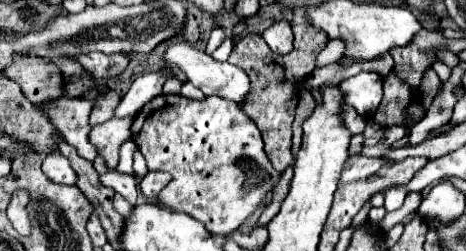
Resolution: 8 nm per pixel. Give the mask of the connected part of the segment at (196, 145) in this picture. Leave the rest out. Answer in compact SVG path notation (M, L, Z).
M158 96L140 110L132 124L132 132L136 146L146 158L148 170L164 170L172 174L172 182L158 194L158 204L190 214L192 218L200 220L210 234L232 234L242 224L242 210L254 210L258 204L266 206L272 200L272 192L282 176L268 160L260 130L254 120L238 106L228 106L216 96L208 96L204 100Z

